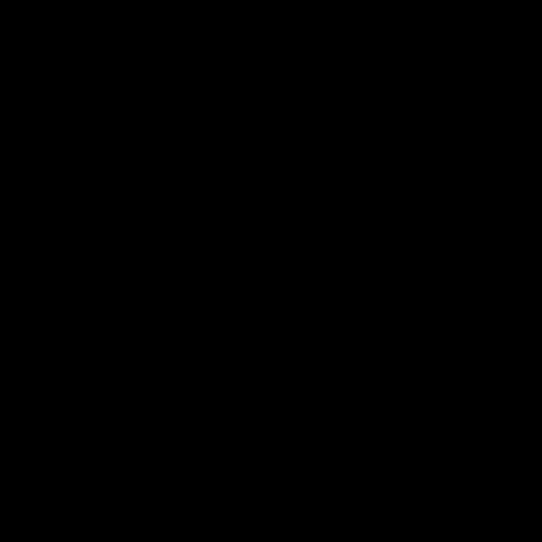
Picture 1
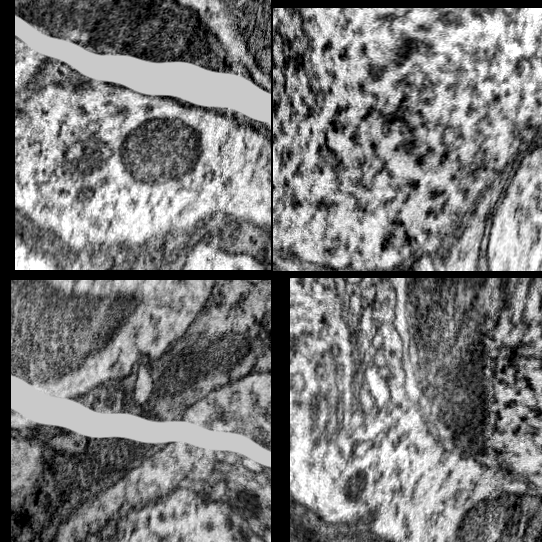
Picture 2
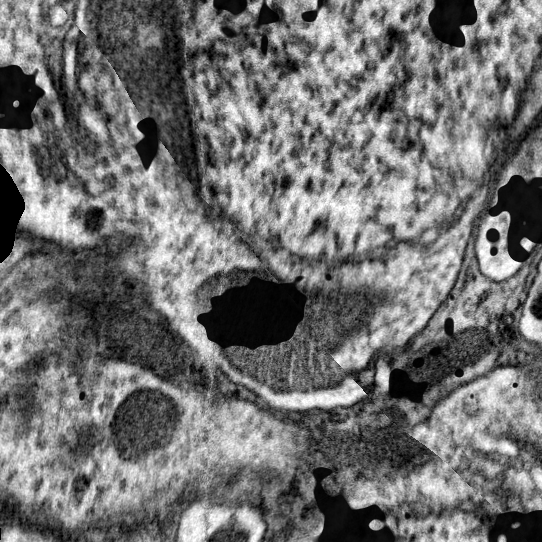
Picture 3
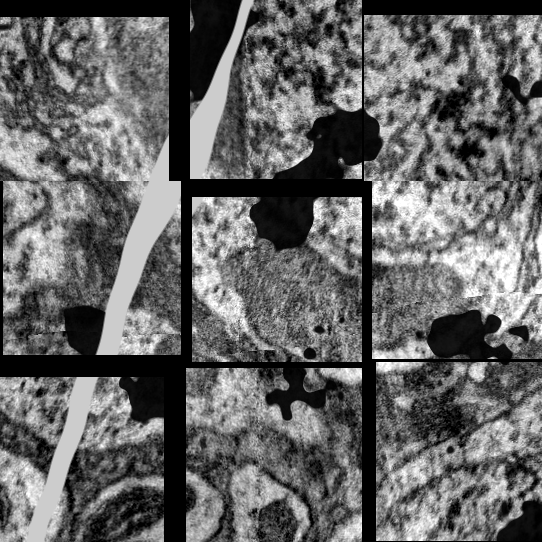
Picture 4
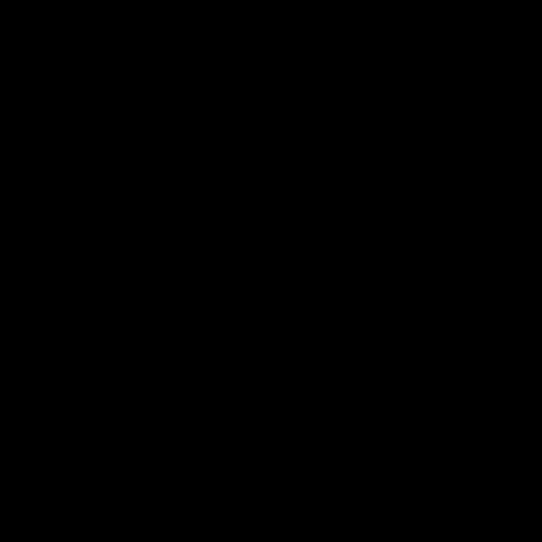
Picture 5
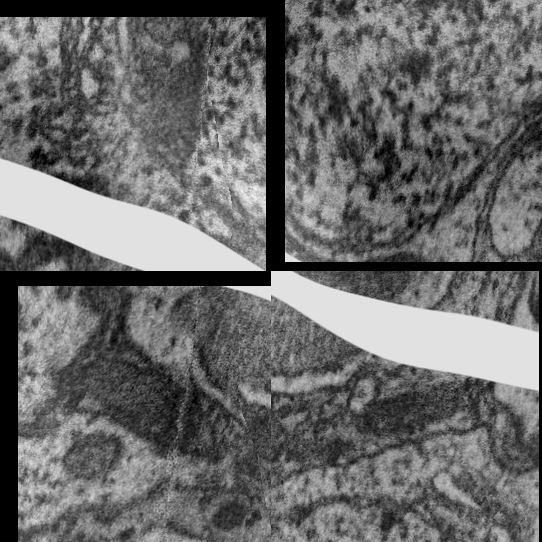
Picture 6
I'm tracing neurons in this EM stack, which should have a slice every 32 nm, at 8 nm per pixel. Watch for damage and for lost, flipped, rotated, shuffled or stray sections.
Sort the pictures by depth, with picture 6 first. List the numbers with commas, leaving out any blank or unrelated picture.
6, 4, 3, 2

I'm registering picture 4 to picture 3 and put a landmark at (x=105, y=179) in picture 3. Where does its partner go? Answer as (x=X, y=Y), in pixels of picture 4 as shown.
(x=71, y=131)

